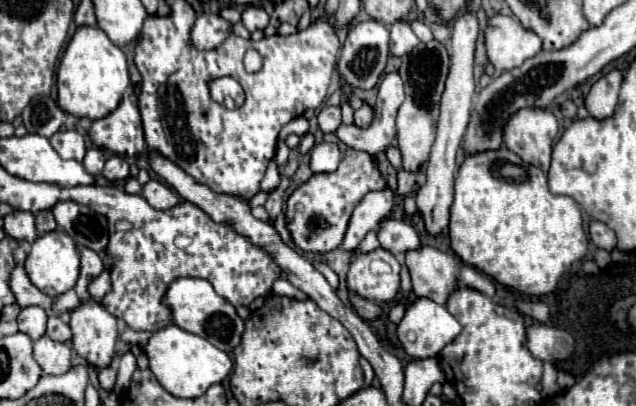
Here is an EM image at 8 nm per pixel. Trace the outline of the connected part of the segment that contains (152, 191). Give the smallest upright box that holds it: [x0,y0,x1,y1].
[142,180,180,210]

